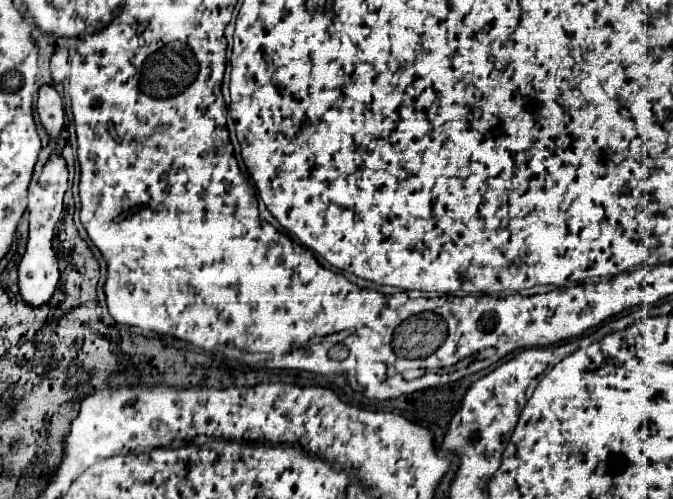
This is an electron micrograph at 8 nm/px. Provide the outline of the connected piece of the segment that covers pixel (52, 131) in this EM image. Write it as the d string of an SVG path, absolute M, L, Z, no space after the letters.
M41 86L39 88L39 100L37 100L37 112L41 118L41 124L45 126L49 136L59 136L63 130L63 102L61 96L53 86Z

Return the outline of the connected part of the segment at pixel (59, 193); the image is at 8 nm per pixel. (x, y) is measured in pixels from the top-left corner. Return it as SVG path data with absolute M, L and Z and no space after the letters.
M53 154L45 164L37 186L27 196L29 235L25 254L19 262L19 294L25 304L39 308L49 302L59 282L59 264L53 250L53 230L63 210L63 194L67 190L67 166L59 154Z

